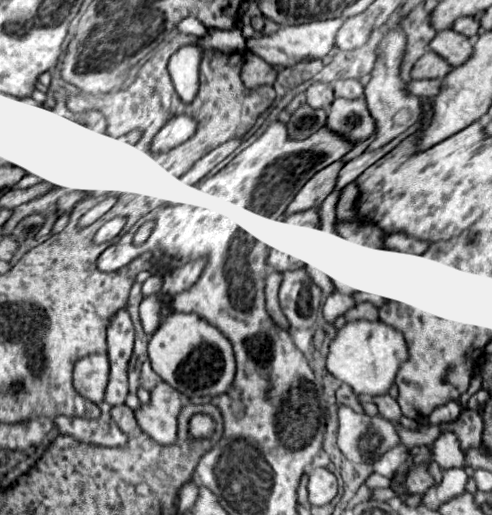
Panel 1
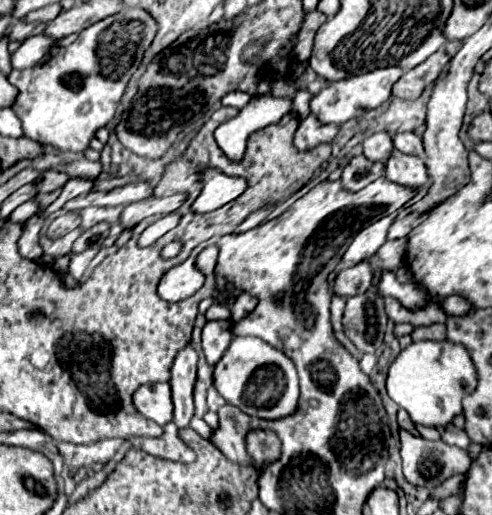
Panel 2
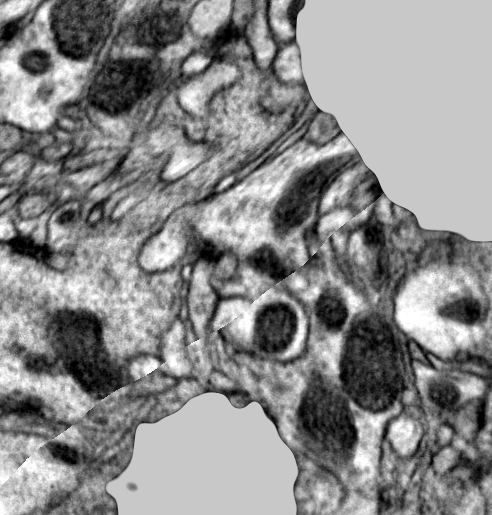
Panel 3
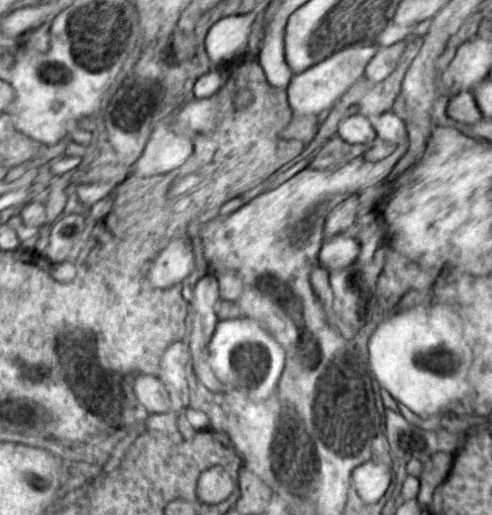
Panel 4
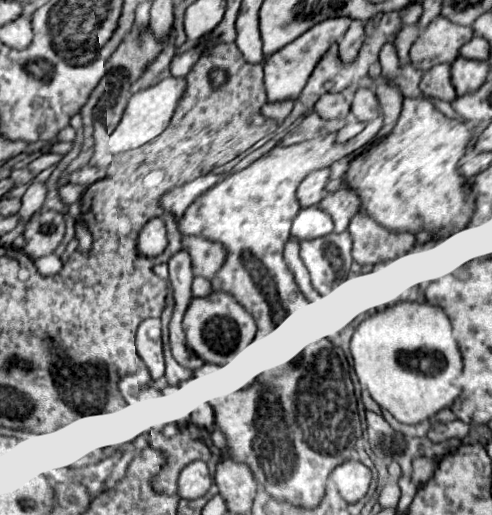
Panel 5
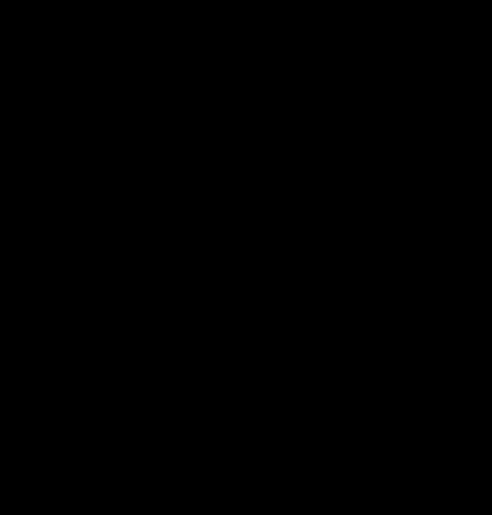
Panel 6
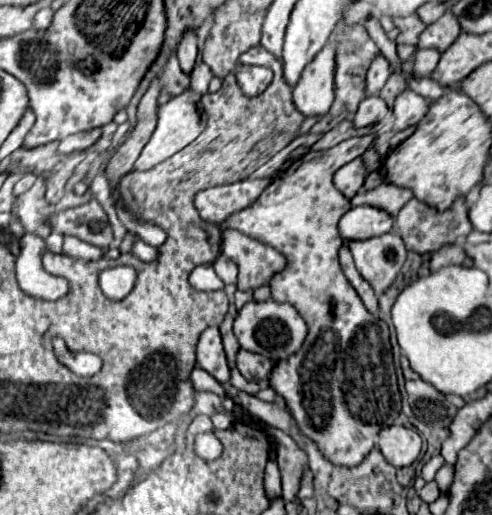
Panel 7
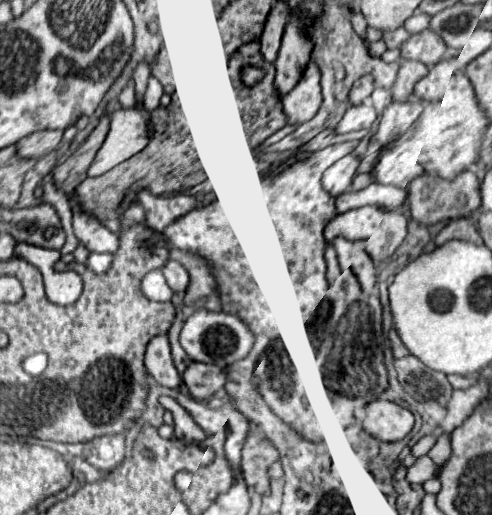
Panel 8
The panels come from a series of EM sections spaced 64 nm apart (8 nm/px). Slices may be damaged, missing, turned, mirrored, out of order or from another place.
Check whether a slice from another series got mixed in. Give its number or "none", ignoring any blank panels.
none

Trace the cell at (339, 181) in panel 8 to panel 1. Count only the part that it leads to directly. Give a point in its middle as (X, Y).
(324, 183)

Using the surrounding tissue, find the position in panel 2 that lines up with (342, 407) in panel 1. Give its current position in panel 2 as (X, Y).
(403, 432)

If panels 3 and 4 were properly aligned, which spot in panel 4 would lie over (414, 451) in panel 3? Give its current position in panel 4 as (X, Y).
(379, 500)

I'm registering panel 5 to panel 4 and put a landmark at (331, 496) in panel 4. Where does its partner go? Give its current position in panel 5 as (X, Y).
(309, 496)

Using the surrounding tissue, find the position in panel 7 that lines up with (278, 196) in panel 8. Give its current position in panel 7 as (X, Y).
(292, 196)

